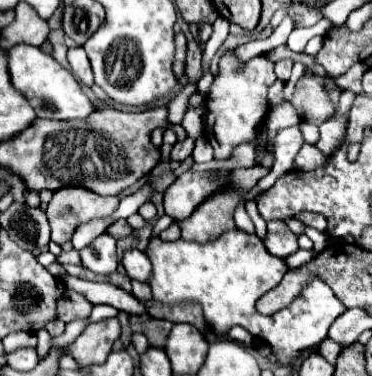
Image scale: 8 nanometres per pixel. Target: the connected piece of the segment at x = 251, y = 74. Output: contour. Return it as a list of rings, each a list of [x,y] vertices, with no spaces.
[[[227,51],[219,63],[219,75],[215,77],[211,91],[207,95],[207,111],[215,115],[215,123],[211,133],[207,135],[213,149],[215,159],[227,159],[233,147],[251,141],[257,135],[261,121],[265,119],[269,105],[267,105],[267,89],[275,83],[273,63],[265,57],[255,57],[241,65],[235,59],[235,53]]]

